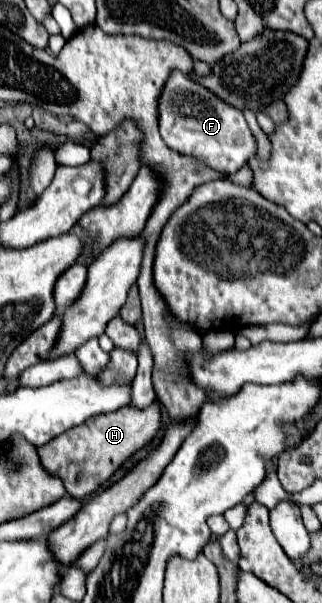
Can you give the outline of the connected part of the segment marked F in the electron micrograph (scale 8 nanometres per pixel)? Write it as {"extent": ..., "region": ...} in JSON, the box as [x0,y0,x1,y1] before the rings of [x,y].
{"extent":[159,71,257,173],"region":[[[179,71],[169,77],[159,99],[159,131],[173,151],[193,155],[209,167],[227,173],[237,173],[257,151],[257,141],[247,127],[243,113],[235,107],[227,107],[227,103],[215,99],[211,91],[191,83],[191,79]]]}

